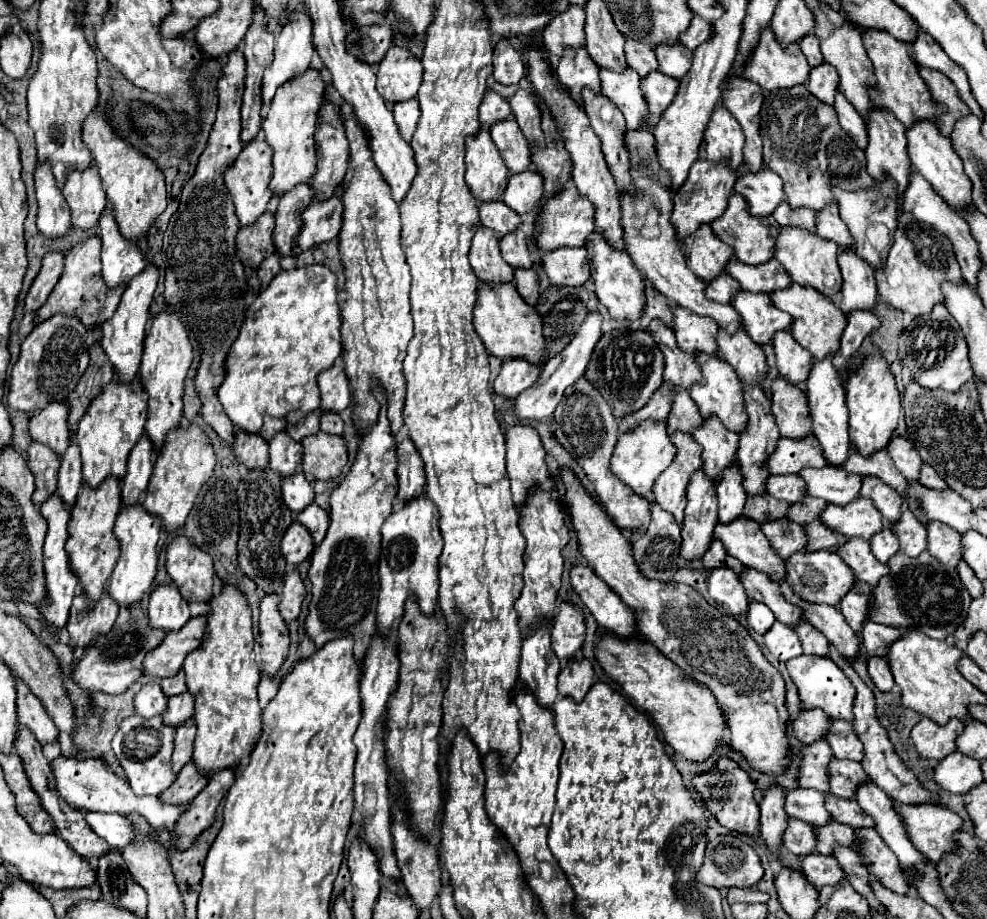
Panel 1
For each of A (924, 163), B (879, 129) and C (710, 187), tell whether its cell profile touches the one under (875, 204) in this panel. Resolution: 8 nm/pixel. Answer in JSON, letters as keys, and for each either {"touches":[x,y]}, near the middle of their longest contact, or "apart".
{"A":"apart","B":{"touches":[895,185]},"C":"apart"}

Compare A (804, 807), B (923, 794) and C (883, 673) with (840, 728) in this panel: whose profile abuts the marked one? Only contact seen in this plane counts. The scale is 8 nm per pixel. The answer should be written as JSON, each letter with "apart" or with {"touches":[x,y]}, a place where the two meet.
{"A":"apart","B":{"touches":[859,740]},"C":"apart"}

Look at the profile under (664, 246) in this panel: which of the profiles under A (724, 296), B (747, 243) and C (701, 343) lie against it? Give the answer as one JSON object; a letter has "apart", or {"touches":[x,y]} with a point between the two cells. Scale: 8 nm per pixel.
{"A":{"touches":[713,299]},"B":"apart","C":{"touches":[698,314]}}

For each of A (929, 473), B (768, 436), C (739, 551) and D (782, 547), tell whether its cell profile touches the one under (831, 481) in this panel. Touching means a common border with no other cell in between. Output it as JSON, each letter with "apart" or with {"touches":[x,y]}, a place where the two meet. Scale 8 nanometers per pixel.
{"A":"apart","B":"apart","C":"apart","D":"apart"}

